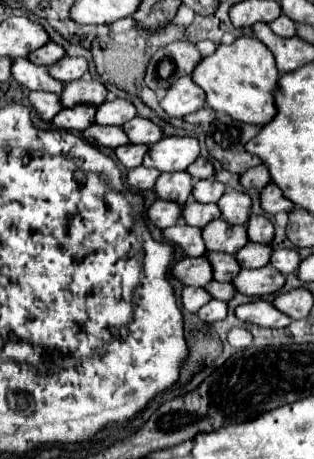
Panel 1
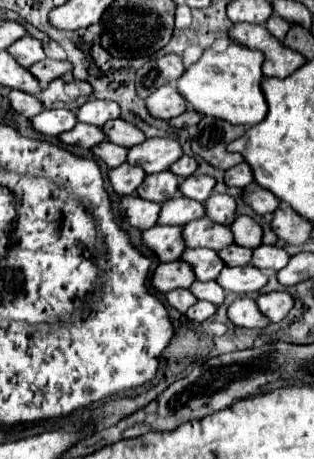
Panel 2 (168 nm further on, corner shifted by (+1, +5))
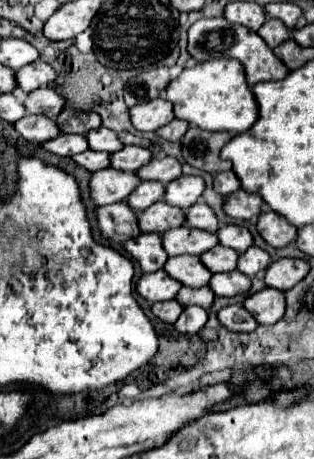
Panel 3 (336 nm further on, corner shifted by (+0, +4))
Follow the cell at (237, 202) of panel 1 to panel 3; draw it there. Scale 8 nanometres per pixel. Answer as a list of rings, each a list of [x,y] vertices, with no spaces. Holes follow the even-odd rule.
[[[197,202],[195,206],[191,206],[191,210],[187,212],[187,226],[193,228],[201,228],[207,232],[217,232],[219,230],[219,220],[213,212],[211,206],[207,206],[205,202]]]

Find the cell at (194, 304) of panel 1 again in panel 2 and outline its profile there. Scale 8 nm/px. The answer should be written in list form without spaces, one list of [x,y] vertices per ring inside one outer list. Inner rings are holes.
[[[174,289],[170,293],[166,293],[166,301],[170,303],[170,307],[174,307],[180,313],[186,313],[194,303],[196,297],[192,293],[188,293],[188,289]]]

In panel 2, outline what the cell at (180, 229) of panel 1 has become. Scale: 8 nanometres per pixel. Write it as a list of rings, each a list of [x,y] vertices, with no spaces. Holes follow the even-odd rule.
[[[154,225],[142,231],[142,245],[158,257],[160,263],[176,261],[184,251],[182,227],[174,225]]]

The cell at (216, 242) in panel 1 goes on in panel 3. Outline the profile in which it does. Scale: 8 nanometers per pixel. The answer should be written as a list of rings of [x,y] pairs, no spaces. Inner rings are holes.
[[[179,226],[173,230],[167,230],[163,234],[163,248],[167,250],[169,256],[179,256],[179,254],[197,254],[201,256],[203,252],[215,248],[219,244],[219,238],[207,230],[199,228],[189,228],[189,226]]]

